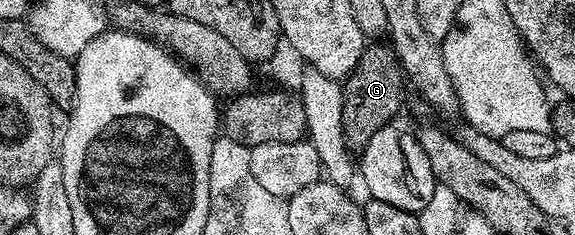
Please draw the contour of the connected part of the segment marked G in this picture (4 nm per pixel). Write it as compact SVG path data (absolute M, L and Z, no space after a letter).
M366 44L359 63L343 81L343 135L350 151L365 149L367 143L371 143L371 135L392 122L389 120L401 109L401 85L401 64L392 45Z

